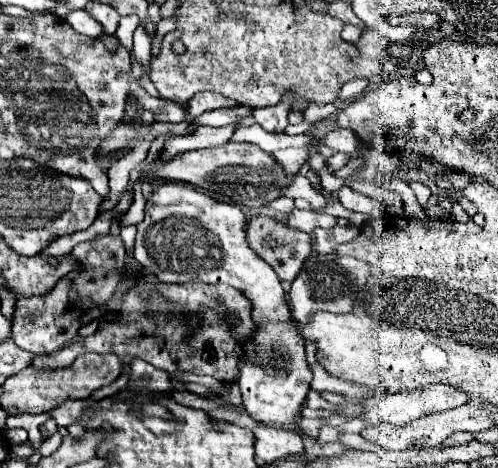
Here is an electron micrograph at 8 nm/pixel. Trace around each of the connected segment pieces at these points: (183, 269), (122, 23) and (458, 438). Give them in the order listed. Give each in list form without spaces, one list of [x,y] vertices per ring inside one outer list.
[[[164,183],[158,189],[152,191],[148,203],[146,203],[146,215],[144,221],[136,225],[136,245],[134,245],[134,259],[144,267],[146,273],[154,275],[162,283],[176,283],[184,285],[194,279],[202,283],[226,283],[234,289],[238,289],[250,303],[252,303],[252,321],[256,323],[256,333],[248,337],[248,343],[240,343],[244,355],[240,359],[240,377],[238,385],[242,389],[242,399],[248,415],[266,427],[274,425],[296,425],[300,417],[300,407],[306,401],[306,393],[310,389],[312,371],[306,363],[306,351],[304,343],[296,331],[296,325],[292,321],[292,313],[288,307],[286,293],[282,289],[282,281],[278,275],[268,267],[264,259],[260,259],[254,251],[250,251],[244,235],[246,227],[246,215],[240,211],[240,207],[230,203],[220,203],[212,199],[210,195],[204,195],[196,189],[190,189],[190,185],[182,183]]]
[[[135,14],[121,18],[119,21],[115,35],[118,37],[120,44],[126,47],[129,51],[132,51],[133,34],[140,23],[139,17]]]
[[[456,432],[450,435],[442,445],[462,445],[470,442],[472,439],[474,439],[474,437],[471,432]]]

